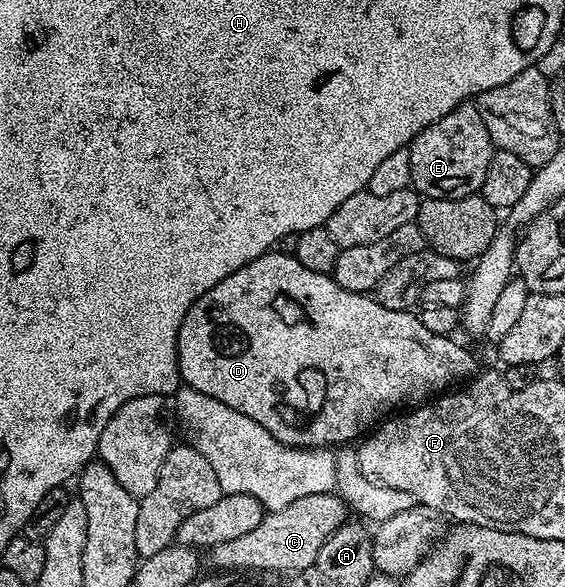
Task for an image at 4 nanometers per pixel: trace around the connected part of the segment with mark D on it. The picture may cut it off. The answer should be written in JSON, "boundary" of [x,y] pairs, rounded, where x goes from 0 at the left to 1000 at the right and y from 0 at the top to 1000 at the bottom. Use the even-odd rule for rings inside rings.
{"boundary":[[[487,426],[450,440],[450,446],[428,453],[428,460],[414,460],[414,467],[393,474],[386,487],[365,494],[358,508],[340,516],[329,542],[322,542],[322,555],[315,562],[312,601],[319,644],[331,659],[358,671],[372,671],[372,678],[386,678],[386,685],[421,698],[421,705],[435,705],[435,712],[450,712],[457,726],[478,733],[478,739],[485,739],[492,753],[508,756],[513,763],[586,765],[589,760],[621,758],[635,751],[660,726],[671,724],[688,705],[703,698],[735,697],[759,678],[827,649],[846,634],[842,613],[835,608],[832,595],[819,593],[800,572],[766,569],[756,555],[747,555],[735,530],[683,528],[683,521],[671,518],[657,503],[605,494],[605,487],[598,487],[598,480],[588,475],[582,465],[542,460],[542,453],[527,446],[522,433]]]}

